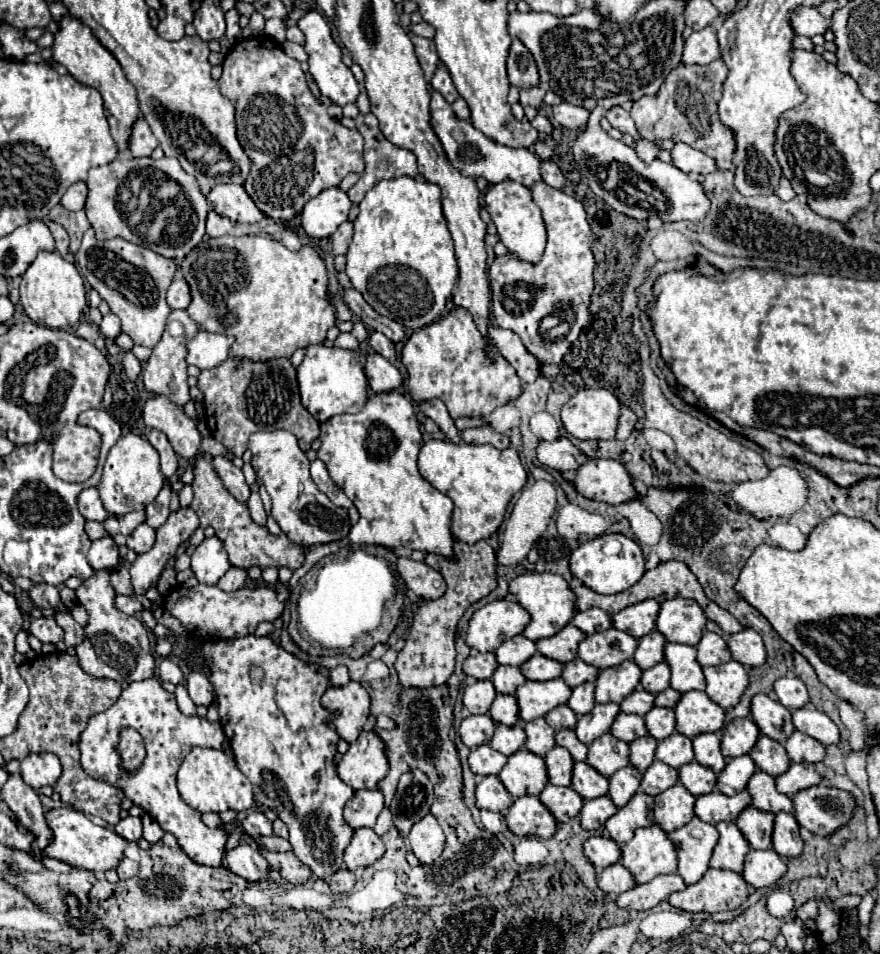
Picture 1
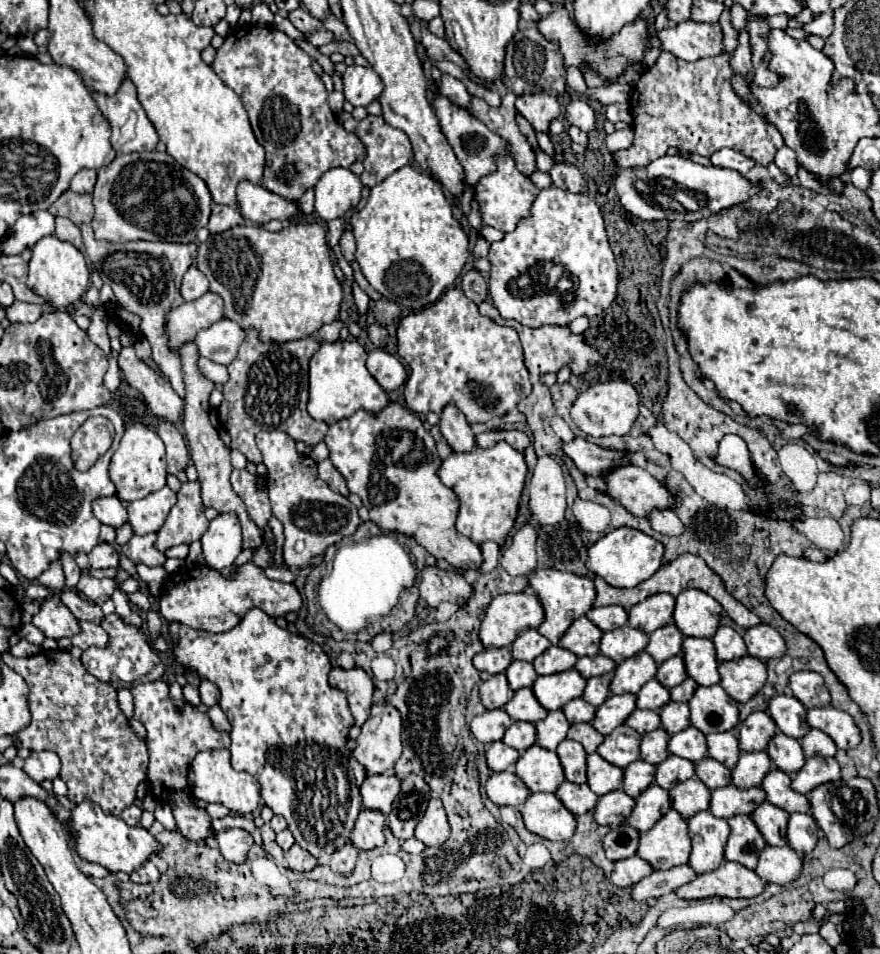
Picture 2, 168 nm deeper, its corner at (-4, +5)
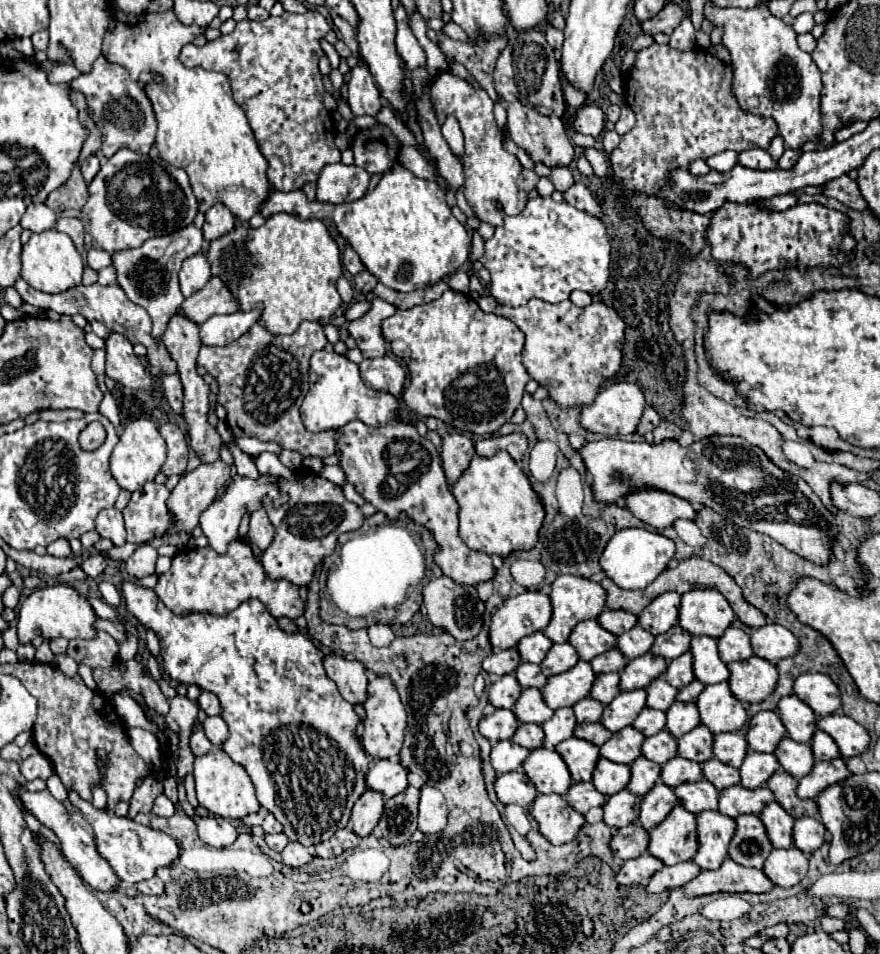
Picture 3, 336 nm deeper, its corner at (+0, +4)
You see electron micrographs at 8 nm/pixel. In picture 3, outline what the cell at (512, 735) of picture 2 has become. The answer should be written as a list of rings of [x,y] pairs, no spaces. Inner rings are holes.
[[[520,724],[516,734],[512,736],[514,744],[528,748],[528,750],[540,748],[542,740],[544,740],[544,732],[542,732],[542,726],[538,726],[538,724]]]

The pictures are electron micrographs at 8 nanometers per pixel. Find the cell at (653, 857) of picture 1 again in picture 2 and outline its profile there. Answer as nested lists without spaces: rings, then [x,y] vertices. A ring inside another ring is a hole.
[[[670,809],[650,831],[640,835],[638,855],[658,871],[688,863],[690,849],[688,823],[678,811]]]

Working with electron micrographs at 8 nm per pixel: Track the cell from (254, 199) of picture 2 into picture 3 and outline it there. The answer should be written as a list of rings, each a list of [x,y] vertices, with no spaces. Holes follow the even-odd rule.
[[[396,166],[392,172],[386,172],[370,194],[350,204],[308,202],[302,190],[270,190],[270,196],[260,204],[260,212],[264,218],[278,212],[290,214],[298,220],[330,218],[360,256],[366,270],[374,274],[378,282],[398,292],[428,288],[448,274],[454,274],[470,256],[470,236],[452,216],[440,186],[436,182],[416,178],[404,166]]]

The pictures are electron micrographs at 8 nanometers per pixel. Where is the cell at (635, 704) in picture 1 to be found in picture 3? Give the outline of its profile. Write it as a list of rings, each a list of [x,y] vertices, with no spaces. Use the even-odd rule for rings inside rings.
[[[656,678],[648,684],[646,688],[646,706],[648,708],[656,708],[656,710],[668,710],[672,706],[672,702],[676,700],[676,688],[672,688],[664,678]]]

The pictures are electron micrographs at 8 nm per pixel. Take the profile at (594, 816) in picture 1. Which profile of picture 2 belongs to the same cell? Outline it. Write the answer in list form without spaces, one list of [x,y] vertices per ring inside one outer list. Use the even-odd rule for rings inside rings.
[[[622,789],[610,791],[598,799],[598,805],[594,809],[594,819],[600,825],[626,823],[634,805],[636,805],[636,801],[630,795],[624,795]]]

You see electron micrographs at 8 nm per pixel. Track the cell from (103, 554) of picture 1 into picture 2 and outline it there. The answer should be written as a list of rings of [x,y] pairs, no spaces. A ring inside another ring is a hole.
[[[98,543],[90,553],[90,567],[92,569],[108,569],[118,567],[118,547],[112,543]]]

